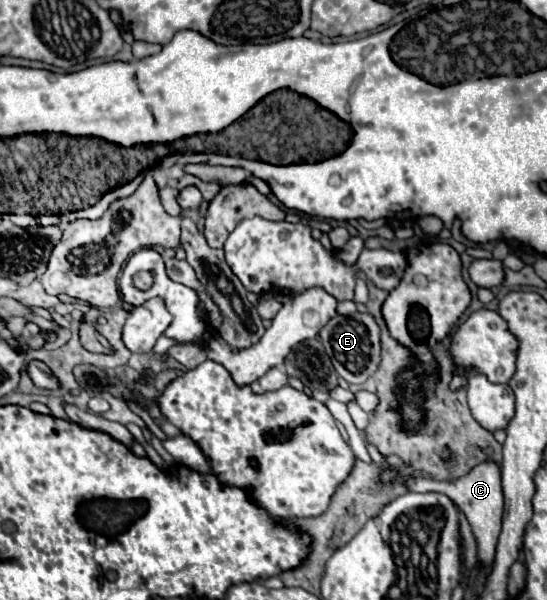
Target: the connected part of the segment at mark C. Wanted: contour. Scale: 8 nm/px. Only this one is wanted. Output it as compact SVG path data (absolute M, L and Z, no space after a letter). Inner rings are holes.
M481 462L475 468L471 468L461 480L457 482L437 482L437 480L409 480L407 486L415 492L443 492L447 494L461 510L465 512L473 534L477 538L477 558L485 562L485 566L491 566L491 554L495 554L495 542L499 538L501 530L501 518L503 518L503 488L501 488L501 466L497 462Z

